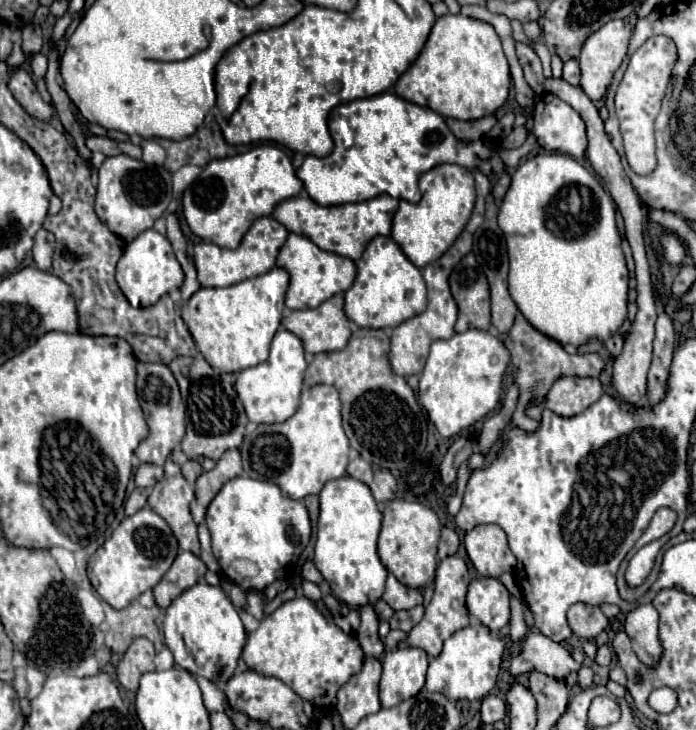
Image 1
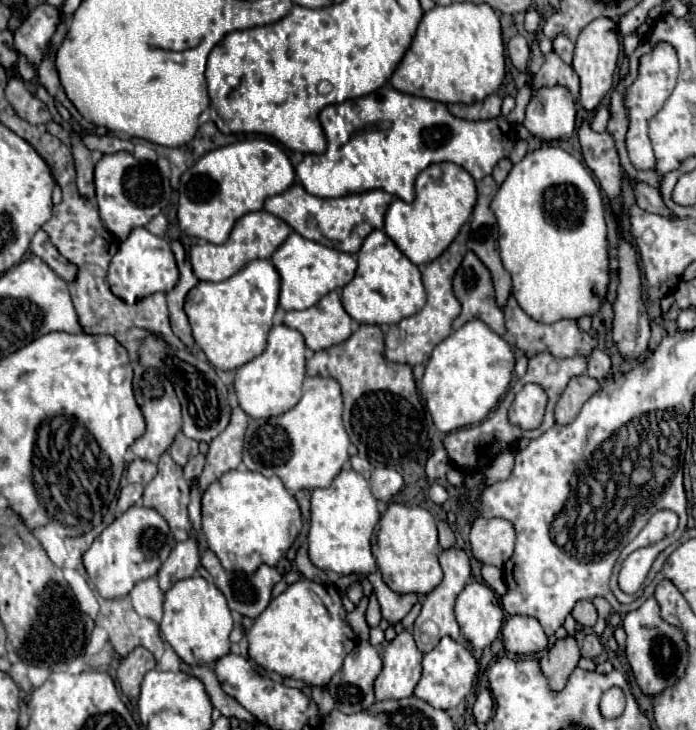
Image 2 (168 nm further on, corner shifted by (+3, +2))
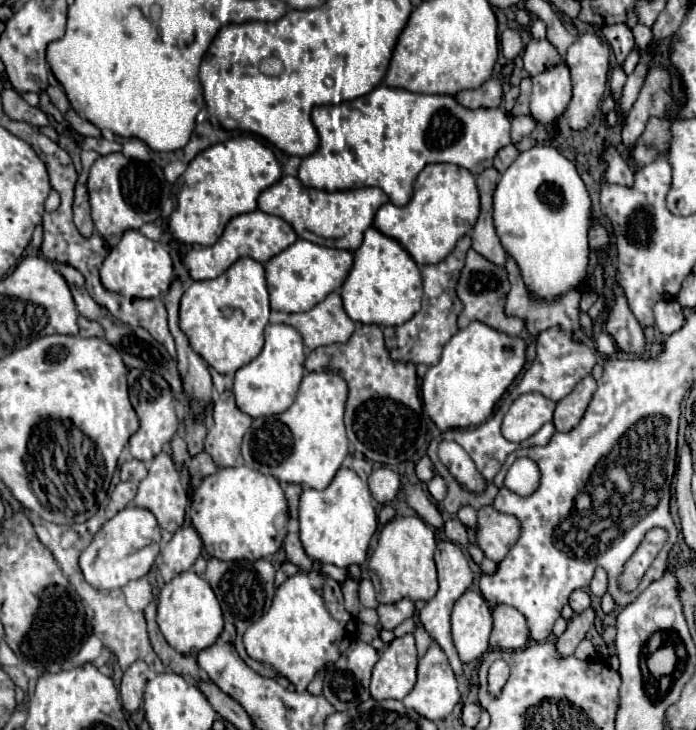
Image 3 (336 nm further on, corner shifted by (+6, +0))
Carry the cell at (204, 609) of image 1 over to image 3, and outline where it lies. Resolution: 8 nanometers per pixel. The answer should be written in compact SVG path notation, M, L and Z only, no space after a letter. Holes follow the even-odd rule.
M184 571L166 583L158 595L158 627L172 649L180 655L198 655L200 651L212 647L224 629L224 619L220 603L212 587L194 571Z

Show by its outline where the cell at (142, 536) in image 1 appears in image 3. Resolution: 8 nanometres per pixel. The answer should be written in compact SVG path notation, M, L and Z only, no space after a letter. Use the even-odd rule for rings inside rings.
M134 505L122 509L118 515L104 523L104 527L90 541L90 545L82 551L80 569L84 573L84 579L98 591L122 589L126 583L148 575L160 551L160 539L162 535L158 521L148 509Z

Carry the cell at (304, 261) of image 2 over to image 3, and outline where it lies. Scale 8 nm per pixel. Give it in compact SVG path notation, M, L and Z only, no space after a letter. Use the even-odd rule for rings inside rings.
M298 239L278 255L274 255L270 261L264 263L266 267L266 281L270 287L270 307L274 311L284 313L300 313L310 311L310 307L318 305L328 293L338 291L346 279L346 275L352 269L352 253L320 247L316 243Z

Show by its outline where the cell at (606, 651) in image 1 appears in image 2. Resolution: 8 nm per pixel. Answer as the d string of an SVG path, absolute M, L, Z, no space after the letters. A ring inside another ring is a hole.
M593 633L593 635L587 635L581 643L581 657L587 657L587 659L595 659L599 657L599 653L603 651L603 645L601 645L601 639Z

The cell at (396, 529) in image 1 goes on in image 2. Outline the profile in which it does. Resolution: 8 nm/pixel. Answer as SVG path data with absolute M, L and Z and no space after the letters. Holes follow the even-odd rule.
M391 503L383 513L379 525L375 527L375 533L371 537L371 549L383 581L395 593L427 595L441 583L443 571L437 561L437 553L441 551L437 543L437 525L433 515L423 507Z

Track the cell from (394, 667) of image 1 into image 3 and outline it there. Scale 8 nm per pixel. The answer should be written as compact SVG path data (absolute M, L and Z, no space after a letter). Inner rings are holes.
M412 633L388 643L372 671L372 697L376 701L404 699L416 683L416 663L418 653Z

